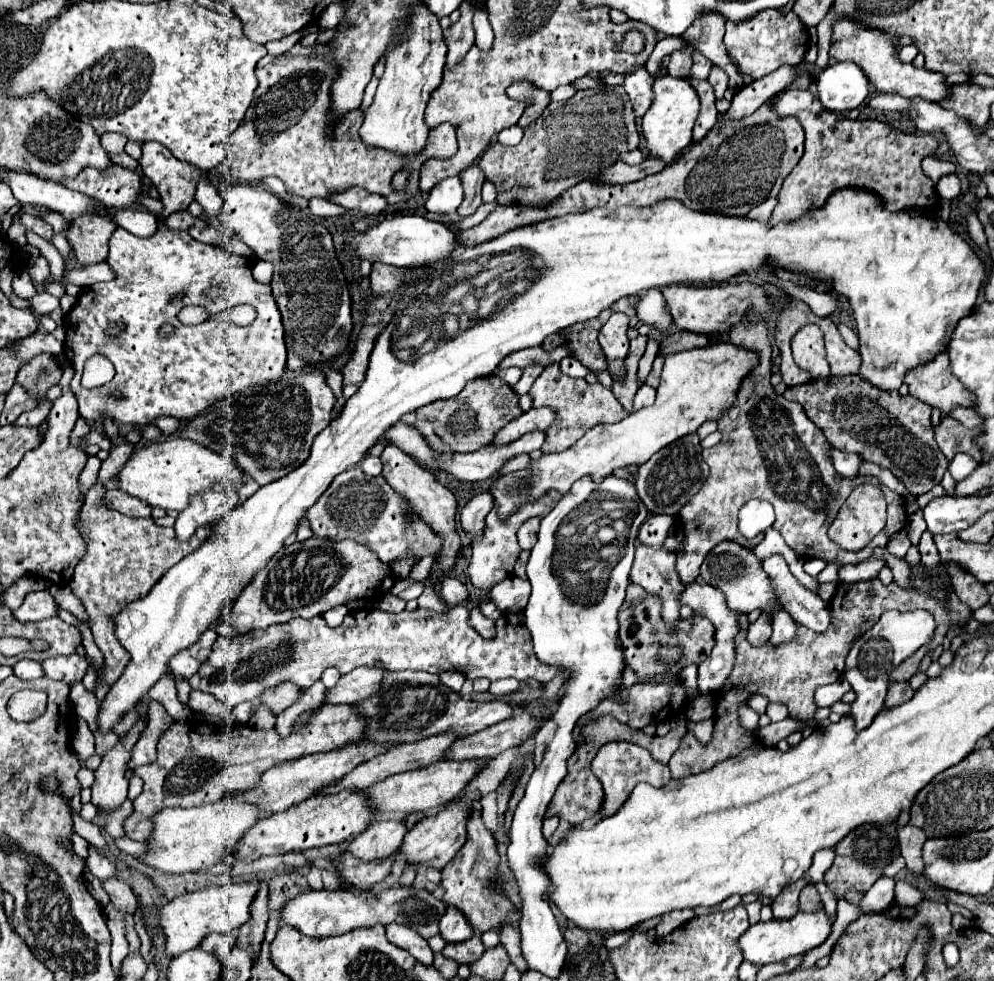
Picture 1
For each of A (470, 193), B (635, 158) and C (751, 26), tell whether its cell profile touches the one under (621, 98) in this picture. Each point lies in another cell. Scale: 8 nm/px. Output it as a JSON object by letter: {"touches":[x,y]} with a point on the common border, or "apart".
{"A":{"touches":[482,169]},"B":{"touches":[625,151]},"C":"apart"}

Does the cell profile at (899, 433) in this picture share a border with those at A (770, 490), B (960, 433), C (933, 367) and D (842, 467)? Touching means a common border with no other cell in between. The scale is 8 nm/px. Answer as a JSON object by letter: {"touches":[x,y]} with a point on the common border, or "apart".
{"A":{"touches":[809,418]},"B":{"touches":[938,446]},"C":{"touches":[921,400]},"D":{"touches":[847,453]}}

